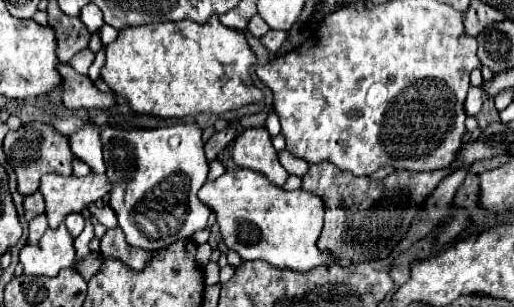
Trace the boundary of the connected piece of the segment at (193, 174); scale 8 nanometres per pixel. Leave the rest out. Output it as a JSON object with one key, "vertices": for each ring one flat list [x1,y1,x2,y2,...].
{"vertices":[[71,115,65,119,53,117,51,125,63,135,77,133,85,125,99,129,107,177,113,185,109,207,117,213,129,245,157,251,179,239,189,239,207,225,209,207,197,199,197,191,205,183,209,167,201,129,195,123,161,129,113,129]]}

